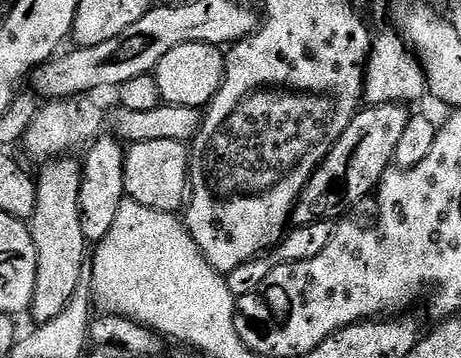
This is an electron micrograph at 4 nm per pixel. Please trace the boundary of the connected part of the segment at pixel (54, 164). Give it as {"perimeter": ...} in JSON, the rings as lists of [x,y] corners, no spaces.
{"perimeter":[[[53,158],[43,165],[44,168],[35,177],[36,181],[36,205],[30,221],[32,237],[34,238],[34,250],[38,254],[38,276],[34,278],[34,298],[30,309],[30,316],[36,319],[37,325],[50,322],[66,310],[66,306],[74,298],[74,290],[78,290],[78,278],[82,278],[82,266],[86,262],[86,241],[82,234],[80,222],[80,203],[78,194],[82,186],[82,164],[76,158]]]}

